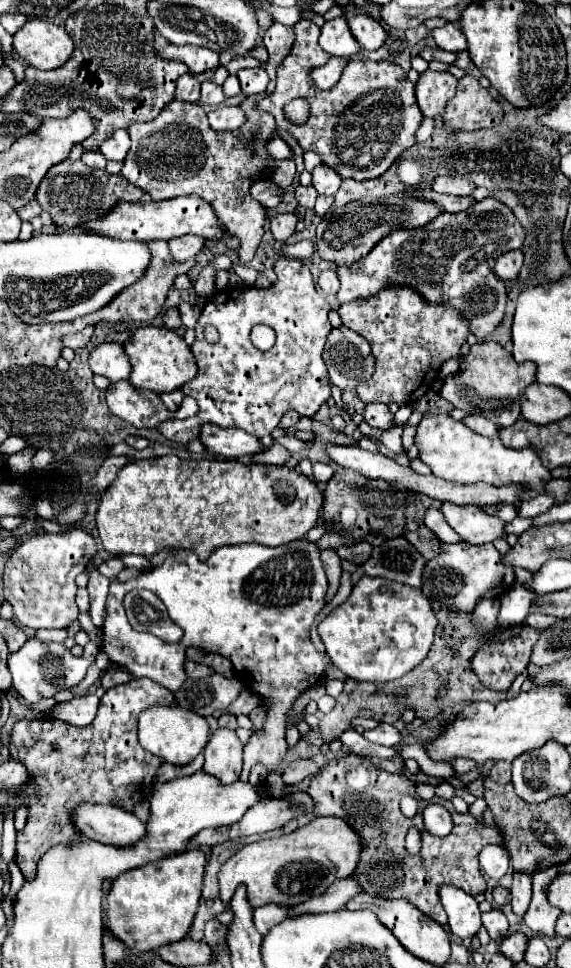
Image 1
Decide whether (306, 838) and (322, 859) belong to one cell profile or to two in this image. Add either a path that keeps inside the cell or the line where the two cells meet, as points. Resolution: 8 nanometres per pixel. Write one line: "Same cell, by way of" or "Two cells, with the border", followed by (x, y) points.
Same cell, by way of (319, 845)

